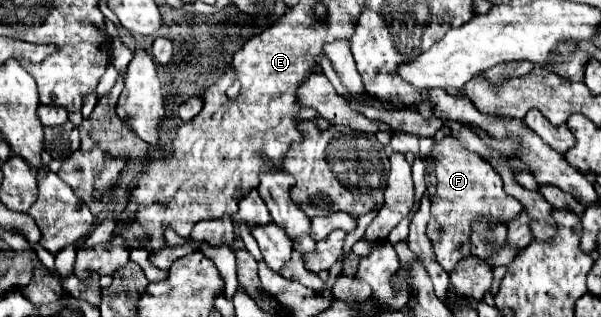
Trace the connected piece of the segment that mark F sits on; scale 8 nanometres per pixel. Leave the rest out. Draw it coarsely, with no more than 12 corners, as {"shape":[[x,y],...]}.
{"shape":[[453,137],[429,157],[437,191],[427,237],[451,273],[477,217],[511,221],[521,203]]}

